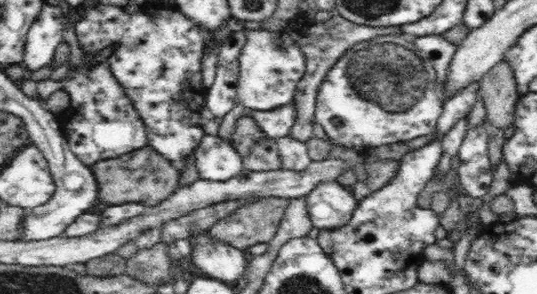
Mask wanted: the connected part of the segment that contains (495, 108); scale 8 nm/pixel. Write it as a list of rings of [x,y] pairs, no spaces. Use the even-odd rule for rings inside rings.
[[[506,62],[496,64],[479,82],[479,97],[486,110],[487,125],[506,129],[515,121],[514,105],[520,98],[514,69]]]

